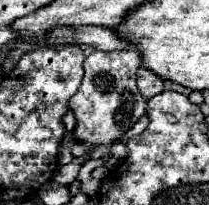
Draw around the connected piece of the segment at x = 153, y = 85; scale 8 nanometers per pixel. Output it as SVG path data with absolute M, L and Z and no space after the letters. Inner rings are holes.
M139 68L139 70L137 70L137 88L139 88L139 92L143 94L143 98L149 100L149 98L153 98L155 94L163 92L163 80L159 80L153 72L149 72L149 70L145 70L145 68Z

